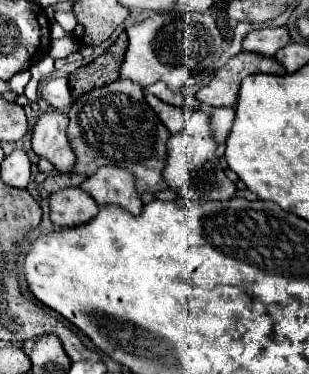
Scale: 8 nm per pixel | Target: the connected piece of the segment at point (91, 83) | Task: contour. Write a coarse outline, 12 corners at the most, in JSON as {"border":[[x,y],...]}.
{"border":[[128,37],[70,73],[72,97],[116,81]]}

